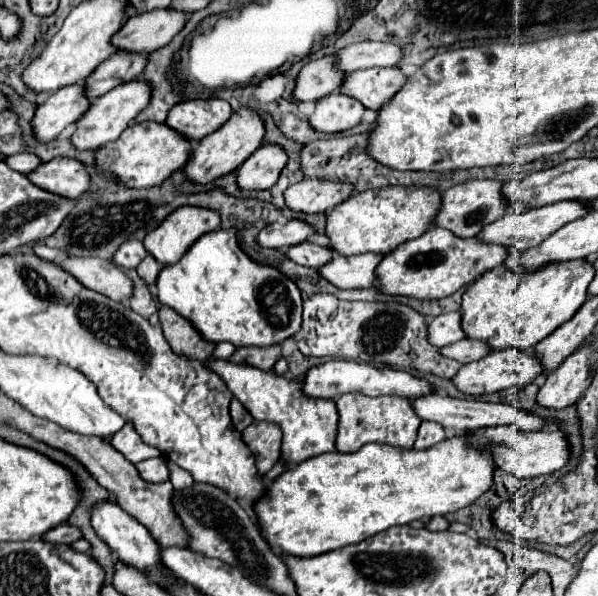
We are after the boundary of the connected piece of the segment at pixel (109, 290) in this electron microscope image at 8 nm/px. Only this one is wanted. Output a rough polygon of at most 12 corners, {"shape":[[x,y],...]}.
{"shape":[[68,257],[60,267],[84,287],[114,301],[132,295],[132,281],[98,257]]}

